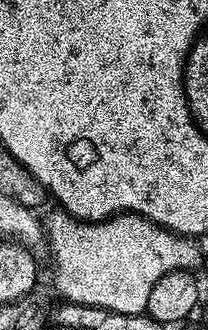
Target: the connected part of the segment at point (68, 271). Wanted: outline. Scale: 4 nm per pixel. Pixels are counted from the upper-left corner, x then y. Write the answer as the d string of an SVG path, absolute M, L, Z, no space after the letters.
M55 210L46 218L46 249L56 263L56 288L65 301L105 308L118 314L147 313L150 301L144 297L144 216L134 212L121 212L109 220L85 222L71 216L69 212Z

